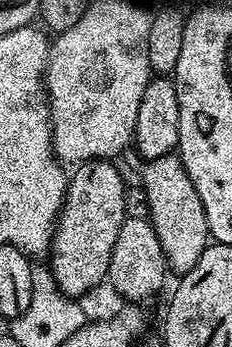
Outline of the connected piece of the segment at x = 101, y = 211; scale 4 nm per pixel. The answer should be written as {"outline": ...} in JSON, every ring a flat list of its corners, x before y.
{"outline":[[103,159,100,161,83,161,77,166,75,173,71,172,68,177,68,184,66,187,66,199,62,203,62,211,58,214,58,223,54,227,54,240,52,242,52,258,54,262,49,262,48,268,53,276,54,282,57,283,58,289,65,297,73,297,75,299,82,299,89,289,94,289,98,284,107,280,110,272,110,260,112,259,112,247,116,247,116,235,120,235,120,227,126,222,126,207,124,199,126,198,126,190,128,188,128,181,122,178,120,170,114,166,115,162,110,159]]}

